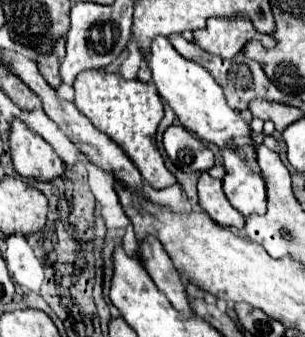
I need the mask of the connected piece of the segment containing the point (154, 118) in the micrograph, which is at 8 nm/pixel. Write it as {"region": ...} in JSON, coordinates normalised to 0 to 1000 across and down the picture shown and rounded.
{"region":[[[269,211],[243,240],[243,270],[243,312],[256,329],[269,329],[315,383],[348,395],[426,466],[426,478],[505,561],[538,561],[577,543],[577,525],[551,507],[511,436],[511,383],[538,347],[538,323],[498,246],[466,246],[452,234],[420,240],[387,217]]]}

